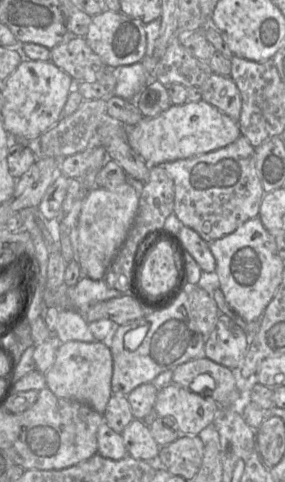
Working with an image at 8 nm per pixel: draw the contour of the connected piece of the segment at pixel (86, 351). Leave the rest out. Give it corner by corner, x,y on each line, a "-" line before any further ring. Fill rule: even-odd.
69,341
61,344
53,366
44,375
47,388
57,397
85,403
103,415
113,394
112,373
112,354
104,342

